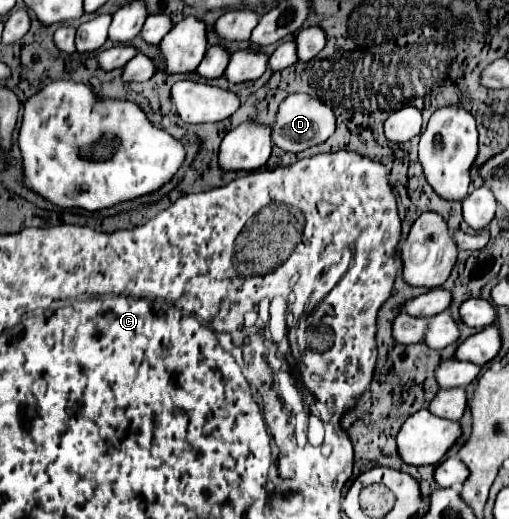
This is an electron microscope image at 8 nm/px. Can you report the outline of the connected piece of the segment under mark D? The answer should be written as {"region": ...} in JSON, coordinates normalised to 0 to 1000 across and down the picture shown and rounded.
{"region":[[[578,179],[578,183],[566,183],[546,206],[542,233],[534,237],[534,276],[554,291],[585,295],[640,272],[656,256],[656,245],[660,245],[660,225],[644,202],[637,202],[621,187]]]}

